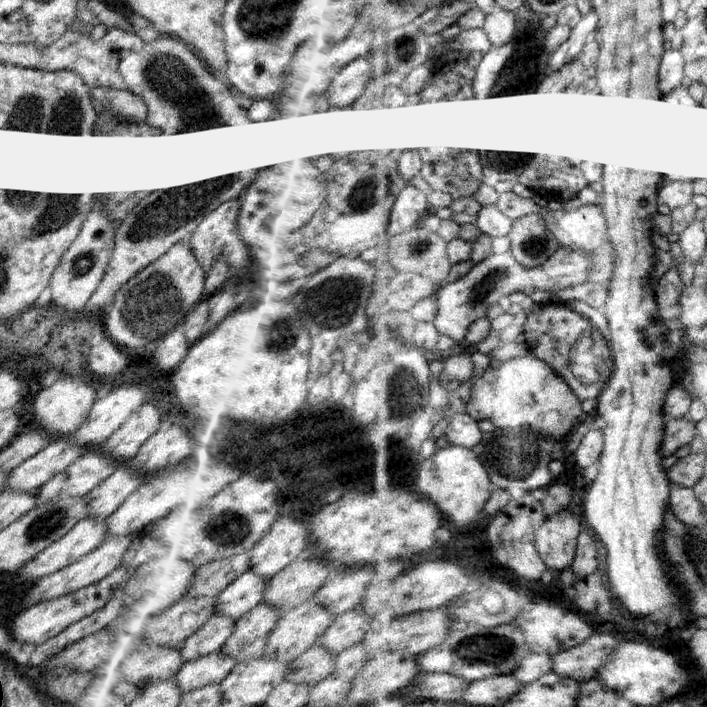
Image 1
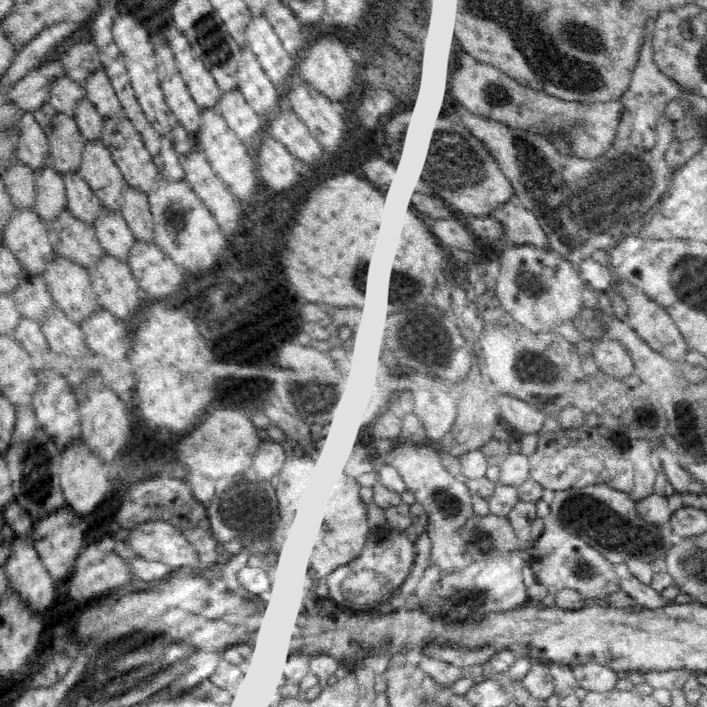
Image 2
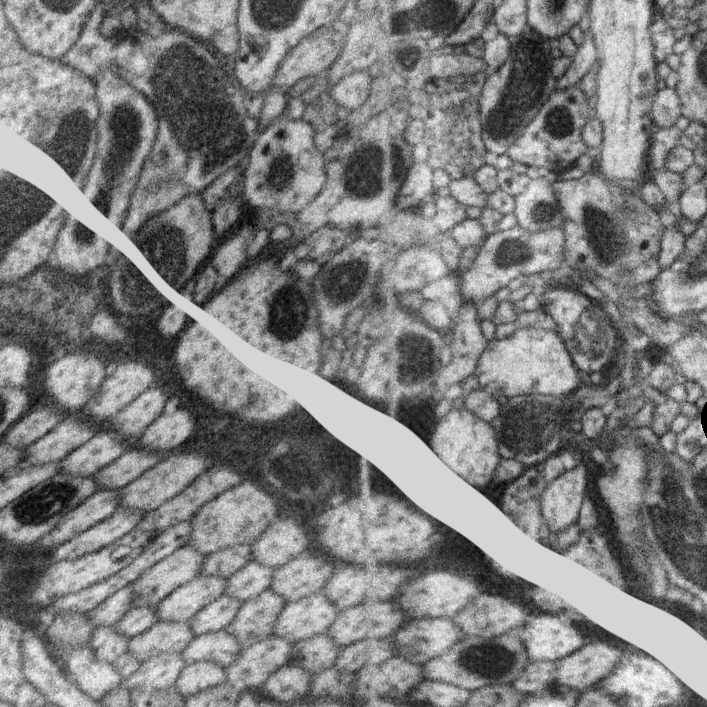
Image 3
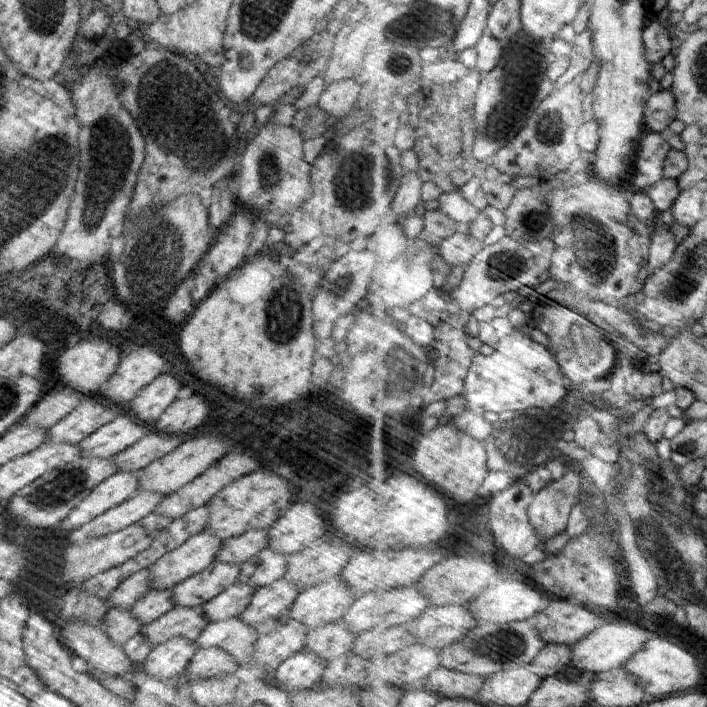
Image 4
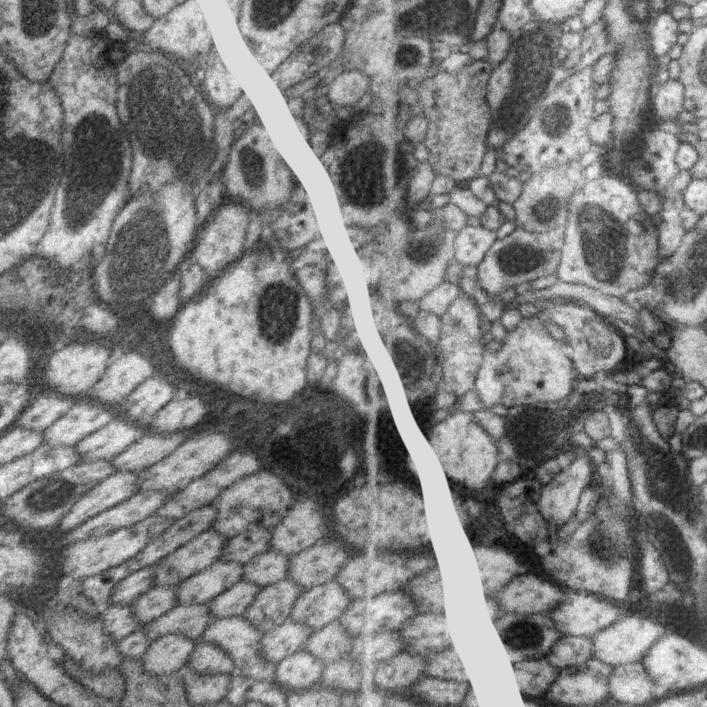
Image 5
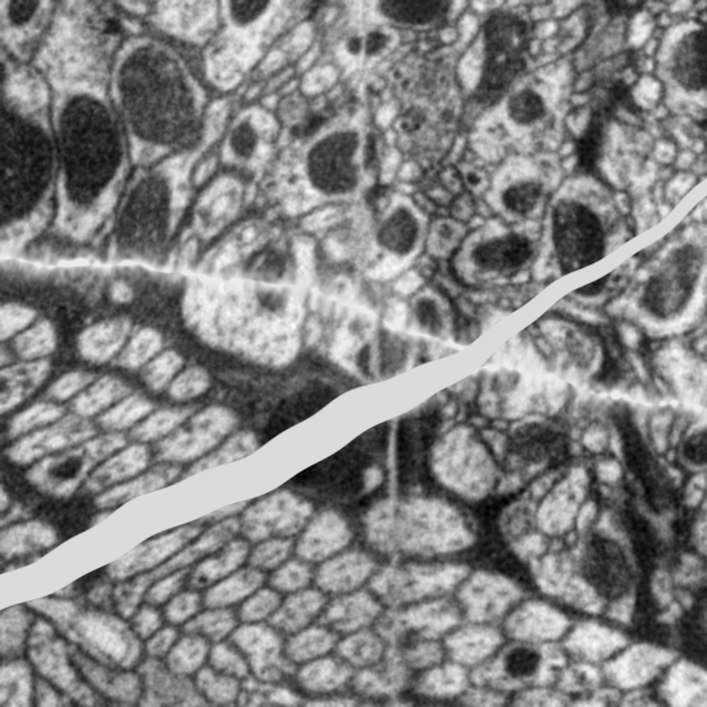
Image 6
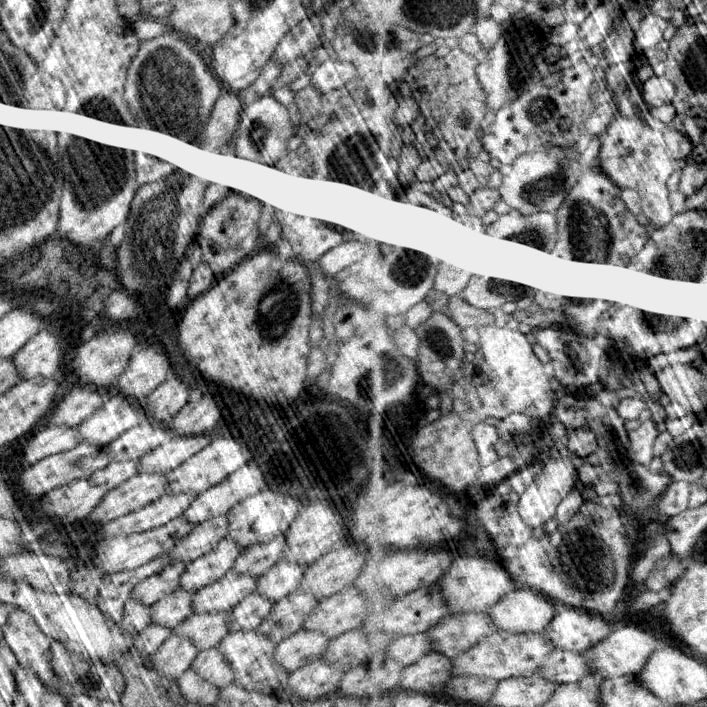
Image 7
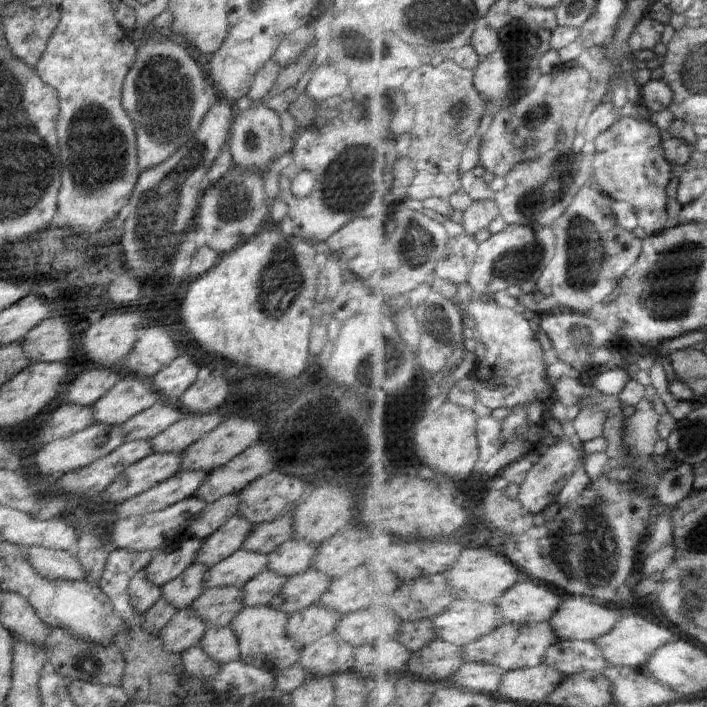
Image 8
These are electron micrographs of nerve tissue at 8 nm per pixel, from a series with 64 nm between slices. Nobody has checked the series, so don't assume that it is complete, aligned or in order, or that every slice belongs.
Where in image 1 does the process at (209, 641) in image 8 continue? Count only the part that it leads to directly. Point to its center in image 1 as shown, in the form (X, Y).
(196, 706)

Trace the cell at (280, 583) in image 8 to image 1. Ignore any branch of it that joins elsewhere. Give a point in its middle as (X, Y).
(217, 631)

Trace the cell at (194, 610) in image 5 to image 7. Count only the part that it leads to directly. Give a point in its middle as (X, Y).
(205, 631)

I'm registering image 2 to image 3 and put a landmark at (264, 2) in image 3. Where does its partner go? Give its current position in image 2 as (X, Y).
(702, 267)

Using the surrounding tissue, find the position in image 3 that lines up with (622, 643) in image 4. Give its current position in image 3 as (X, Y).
(609, 660)

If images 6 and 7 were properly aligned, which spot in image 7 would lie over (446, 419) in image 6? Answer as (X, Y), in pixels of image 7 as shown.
(431, 412)

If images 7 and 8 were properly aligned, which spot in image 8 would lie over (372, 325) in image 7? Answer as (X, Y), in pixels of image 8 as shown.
(376, 309)

